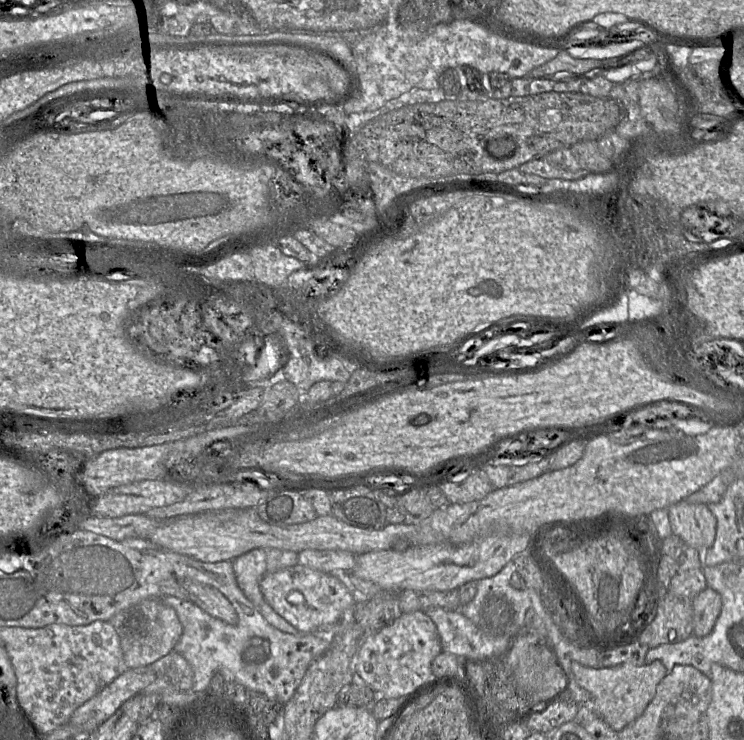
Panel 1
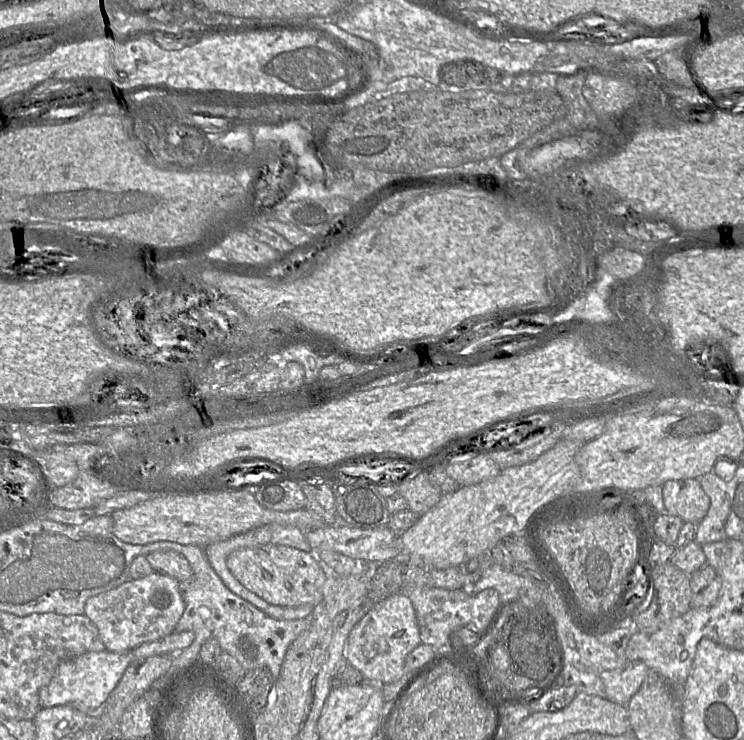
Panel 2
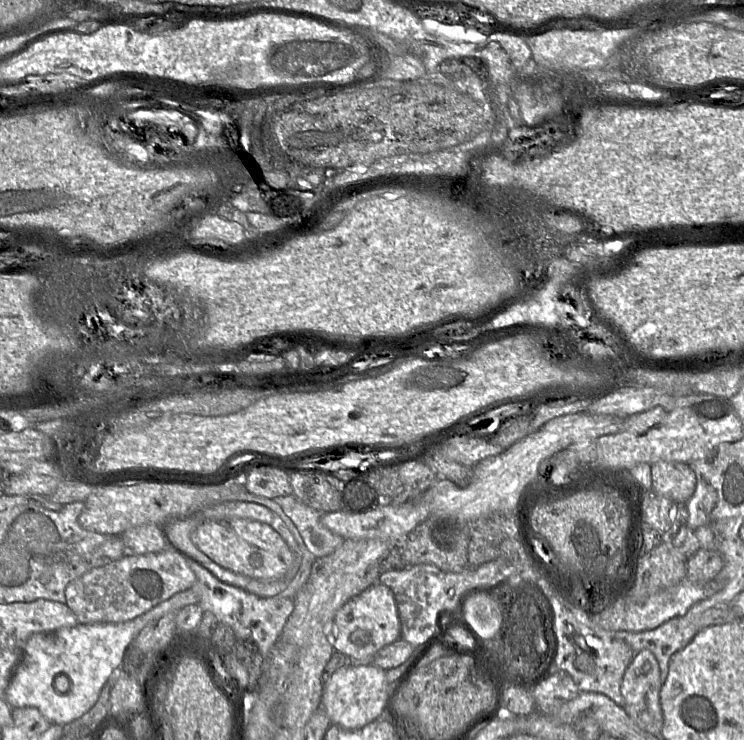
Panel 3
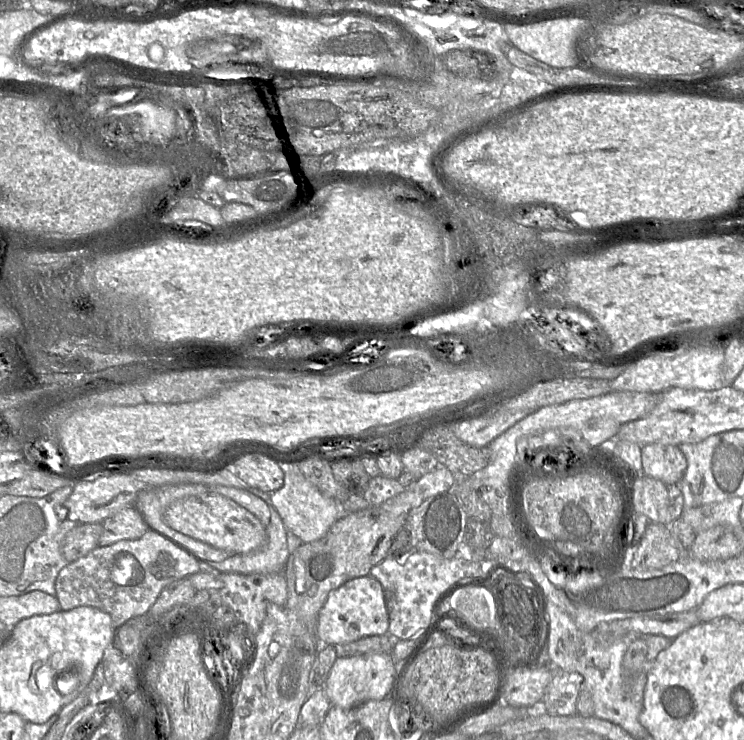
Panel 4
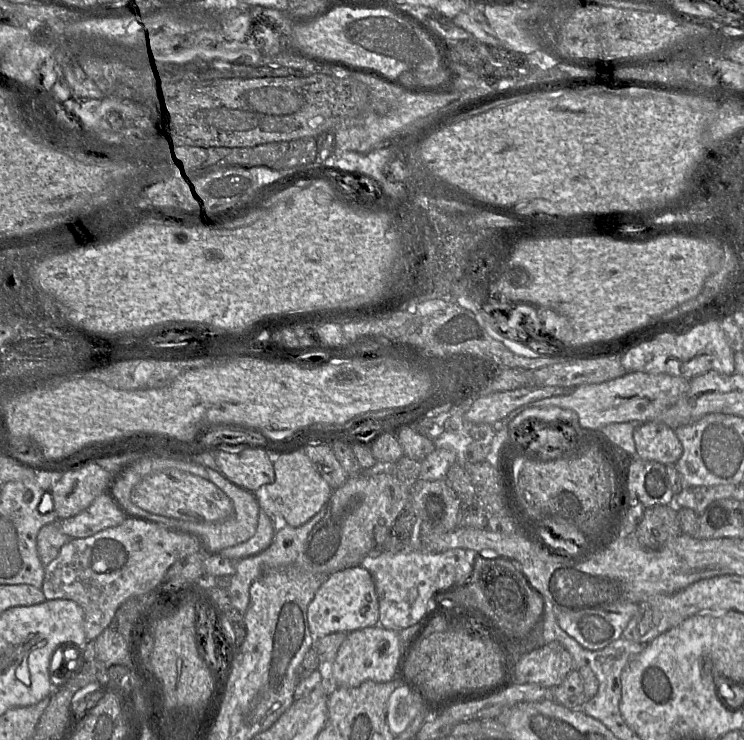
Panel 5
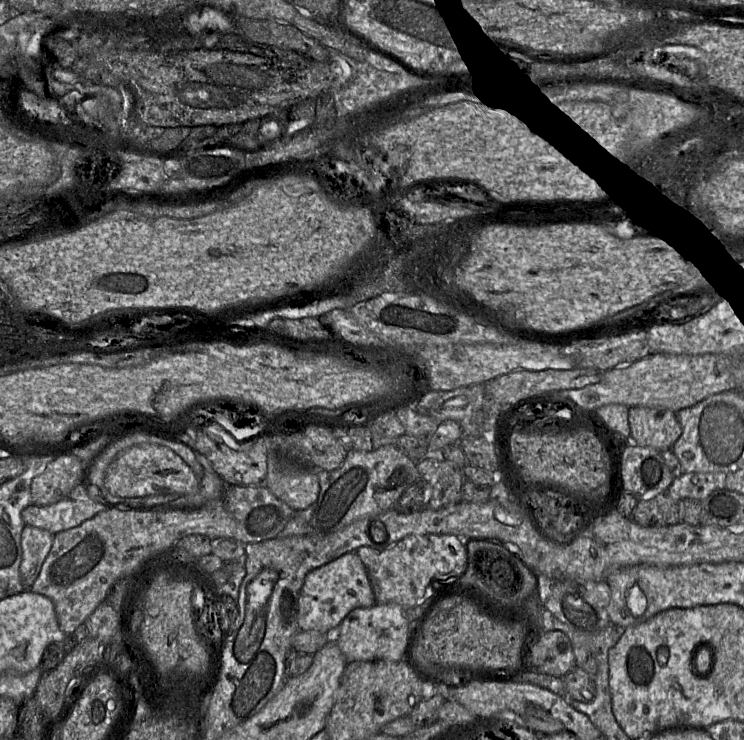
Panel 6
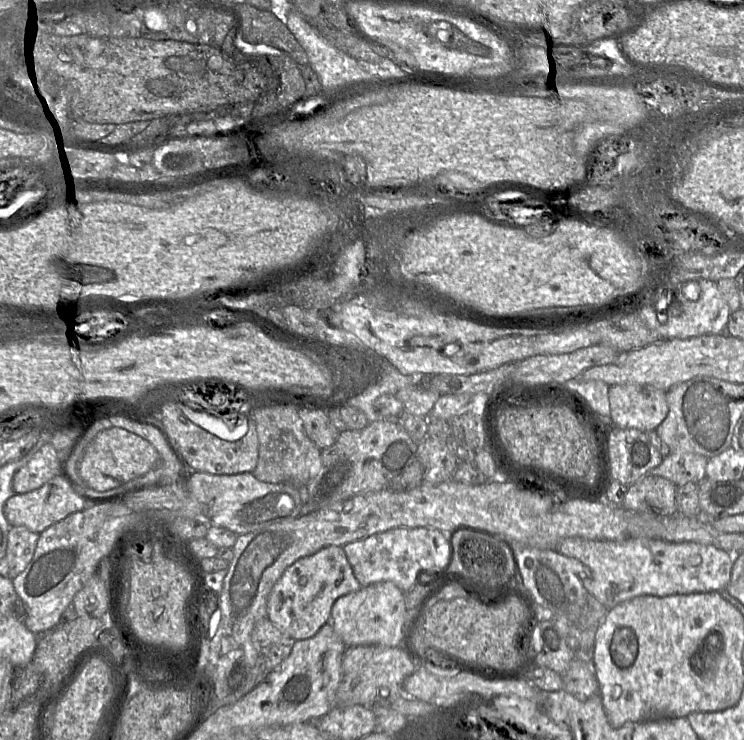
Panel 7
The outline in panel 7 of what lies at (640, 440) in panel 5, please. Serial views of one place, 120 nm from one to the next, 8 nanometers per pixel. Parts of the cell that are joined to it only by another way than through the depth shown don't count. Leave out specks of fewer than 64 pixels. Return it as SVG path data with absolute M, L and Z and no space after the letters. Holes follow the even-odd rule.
M651 385L609 386L611 422L614 427L655 431L668 414L667 392Z

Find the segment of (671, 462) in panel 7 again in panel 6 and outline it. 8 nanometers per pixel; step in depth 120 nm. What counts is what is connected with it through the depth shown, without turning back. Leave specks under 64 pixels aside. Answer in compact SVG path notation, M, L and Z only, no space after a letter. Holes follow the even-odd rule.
M682 473L675 477L669 486L667 493L674 500L696 499L703 501L716 489L725 488L726 473Z

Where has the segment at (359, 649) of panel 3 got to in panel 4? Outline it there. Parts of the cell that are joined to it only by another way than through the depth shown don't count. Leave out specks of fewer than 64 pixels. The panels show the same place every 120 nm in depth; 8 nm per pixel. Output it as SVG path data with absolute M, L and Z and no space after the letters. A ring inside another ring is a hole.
M366 575L350 579L328 594L317 617L315 635L321 645L335 646L365 636L387 635L388 628L384 589L378 580Z

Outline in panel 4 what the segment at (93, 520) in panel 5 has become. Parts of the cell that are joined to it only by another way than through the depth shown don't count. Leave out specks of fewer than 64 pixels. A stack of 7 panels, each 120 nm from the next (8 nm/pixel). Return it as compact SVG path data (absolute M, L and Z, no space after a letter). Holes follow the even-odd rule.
M135 507L125 508L100 523L102 534L99 546L108 546L121 540L136 540L149 528Z

